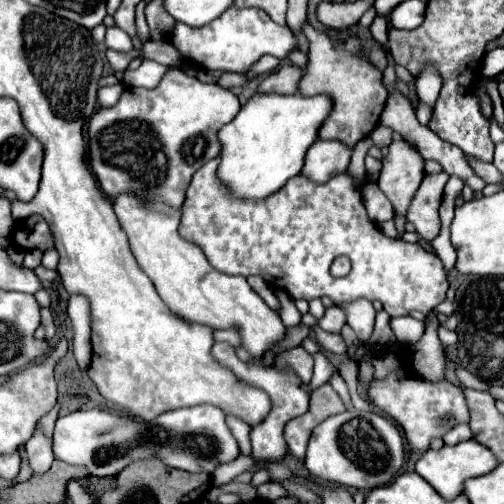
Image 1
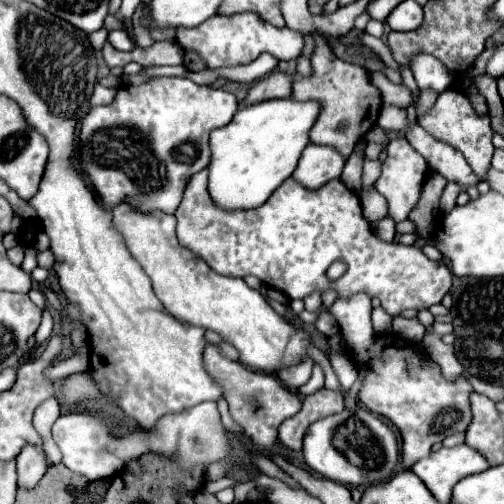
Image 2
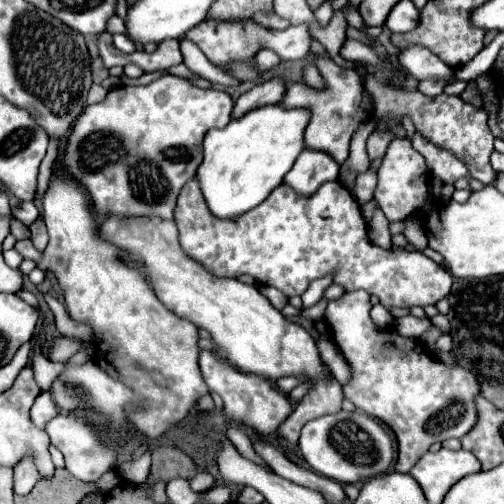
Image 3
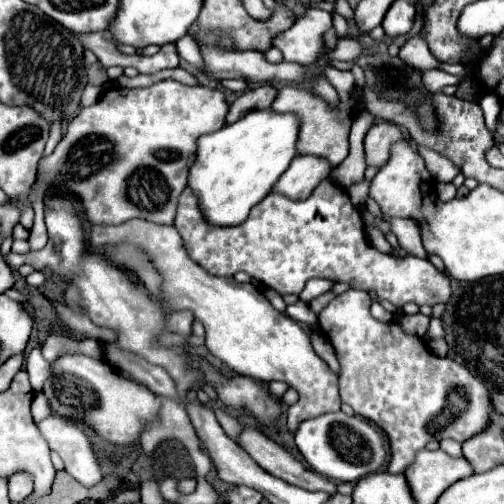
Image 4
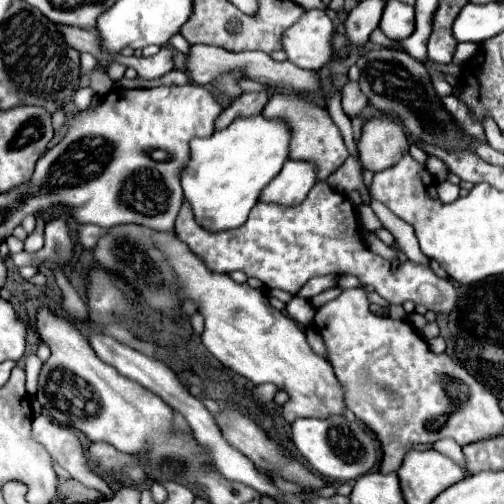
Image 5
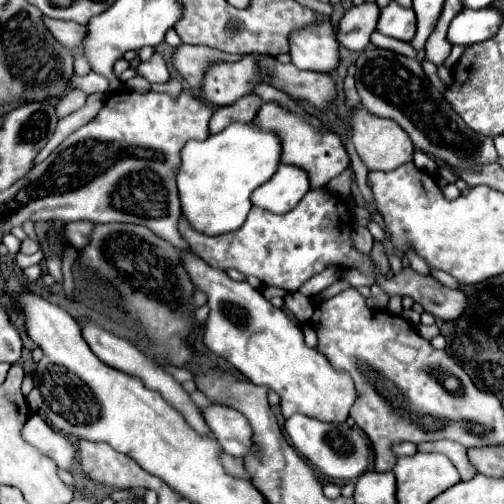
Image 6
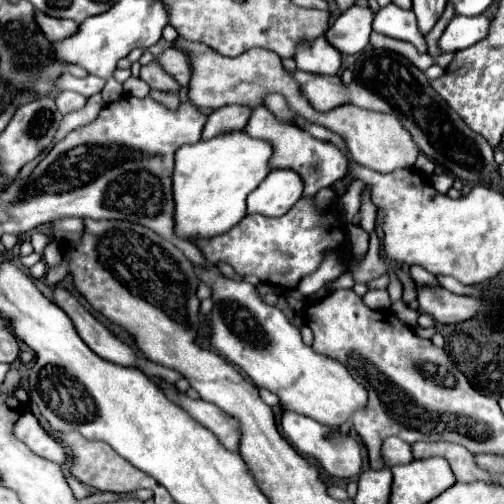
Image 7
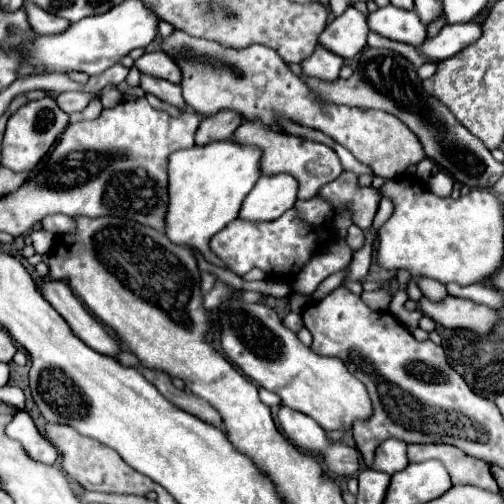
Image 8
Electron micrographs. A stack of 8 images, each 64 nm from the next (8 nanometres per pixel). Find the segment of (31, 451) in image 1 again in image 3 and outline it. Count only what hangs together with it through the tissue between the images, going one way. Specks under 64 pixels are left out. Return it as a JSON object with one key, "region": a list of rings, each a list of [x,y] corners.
{"region":[[[22,460],[14,468],[14,494],[26,496],[34,488],[36,482],[38,482],[38,472],[36,472],[32,460]]]}

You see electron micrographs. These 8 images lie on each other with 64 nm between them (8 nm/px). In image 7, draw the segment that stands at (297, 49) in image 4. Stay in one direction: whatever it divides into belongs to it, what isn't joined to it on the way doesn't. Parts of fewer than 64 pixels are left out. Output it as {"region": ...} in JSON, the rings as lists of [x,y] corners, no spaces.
{"region":[[[324,36],[316,38],[310,44],[304,44],[298,52],[296,52],[296,64],[298,70],[310,72],[310,74],[326,74],[326,76],[334,76],[340,70],[340,52],[336,52],[326,40]]]}

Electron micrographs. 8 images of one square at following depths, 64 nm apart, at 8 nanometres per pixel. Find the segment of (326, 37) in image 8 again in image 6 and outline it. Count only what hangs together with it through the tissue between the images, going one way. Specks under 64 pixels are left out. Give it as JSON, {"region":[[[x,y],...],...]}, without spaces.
{"region":[[[364,2],[352,6],[340,20],[336,30],[336,40],[348,50],[364,50],[370,42],[370,34],[376,30],[380,8],[378,4]]]}

